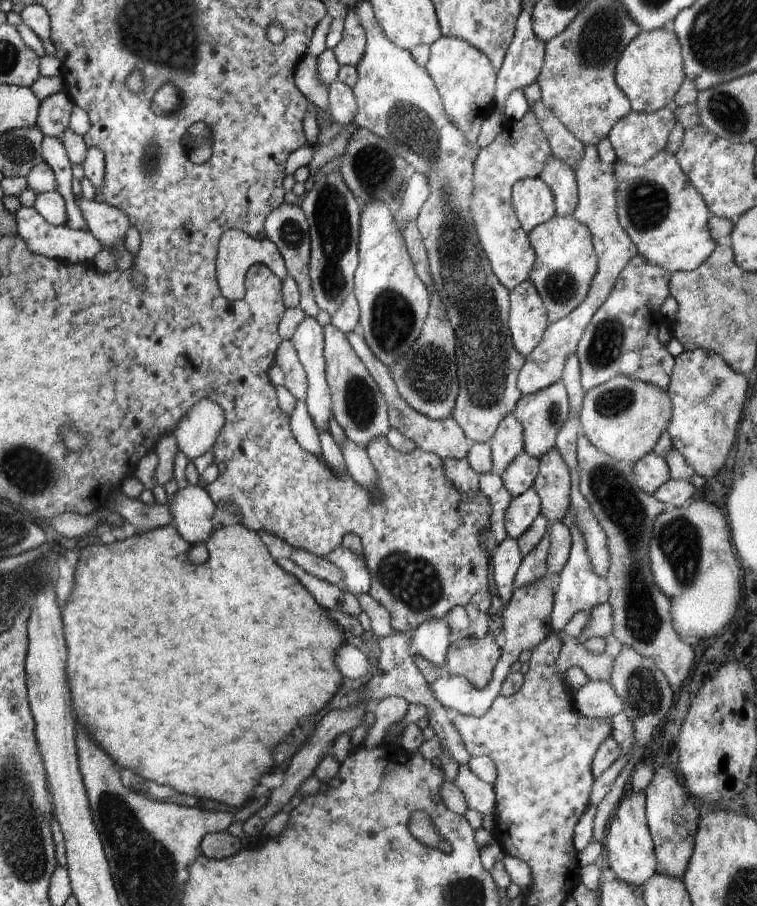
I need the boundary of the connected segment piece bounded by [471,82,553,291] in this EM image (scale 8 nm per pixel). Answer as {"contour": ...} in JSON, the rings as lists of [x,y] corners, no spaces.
{"contour":[[[538,83],[528,84],[522,92],[529,104],[528,112],[519,122],[507,123],[488,146],[479,147],[473,164],[474,192],[471,198],[471,215],[492,270],[500,284],[509,291],[529,278],[535,261],[529,235],[524,232],[513,210],[511,188],[522,178],[538,176],[553,156],[548,138],[533,113],[532,105],[541,100]]]}

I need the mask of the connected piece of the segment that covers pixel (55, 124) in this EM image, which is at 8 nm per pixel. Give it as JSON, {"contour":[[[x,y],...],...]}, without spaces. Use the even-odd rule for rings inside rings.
{"contour":[[[64,90],[45,98],[39,106],[37,127],[45,137],[61,140],[62,133],[69,127],[69,118],[75,106]]]}

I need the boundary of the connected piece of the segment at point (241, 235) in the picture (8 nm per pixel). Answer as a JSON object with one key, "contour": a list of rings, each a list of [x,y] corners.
{"contour":[[[231,228],[226,230],[218,242],[218,250],[215,260],[216,281],[220,287],[220,293],[229,301],[240,300],[246,295],[245,276],[253,264],[266,265],[272,274],[275,274],[281,281],[287,276],[287,268],[284,264],[281,252],[278,247],[269,239],[254,240],[246,232]]]}

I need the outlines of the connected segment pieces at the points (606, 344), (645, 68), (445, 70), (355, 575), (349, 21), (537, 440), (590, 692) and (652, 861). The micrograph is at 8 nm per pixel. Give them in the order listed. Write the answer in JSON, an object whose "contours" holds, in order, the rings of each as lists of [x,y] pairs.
{"contours":[[[[639,254],[620,272],[612,292],[592,316],[574,352],[579,360],[585,394],[616,375],[640,379],[667,390],[675,358],[660,343],[658,329],[664,324],[661,306],[670,296],[670,279],[670,271],[650,264]]],[[[670,27],[640,31],[625,46],[616,65],[615,81],[628,97],[632,111],[651,113],[674,106],[675,96],[686,79],[681,44]]],[[[441,36],[429,46],[429,59],[426,72],[434,81],[446,114],[464,133],[469,143],[476,143],[481,124],[494,112],[498,97],[495,92],[497,72],[489,58],[465,40]]],[[[340,546],[329,552],[325,559],[341,570],[343,576],[341,584],[344,590],[352,593],[355,597],[369,592],[371,576],[362,555]]],[[[350,8],[345,16],[341,41],[333,48],[340,66],[357,66],[365,51],[365,30],[361,27],[355,10]]],[[[560,378],[546,388],[526,396],[522,395],[511,413],[524,427],[524,451],[531,457],[540,458],[555,446],[556,433],[559,428],[562,428],[569,413],[569,396],[563,380]]],[[[590,681],[573,695],[576,708],[584,717],[603,718],[613,717],[624,708],[623,700],[609,681]]],[[[645,790],[637,793],[630,791],[624,795],[610,822],[608,836],[604,840],[604,846],[608,851],[608,866],[614,871],[616,879],[641,888],[654,873],[658,872],[658,861],[645,815],[646,804]]]]}

